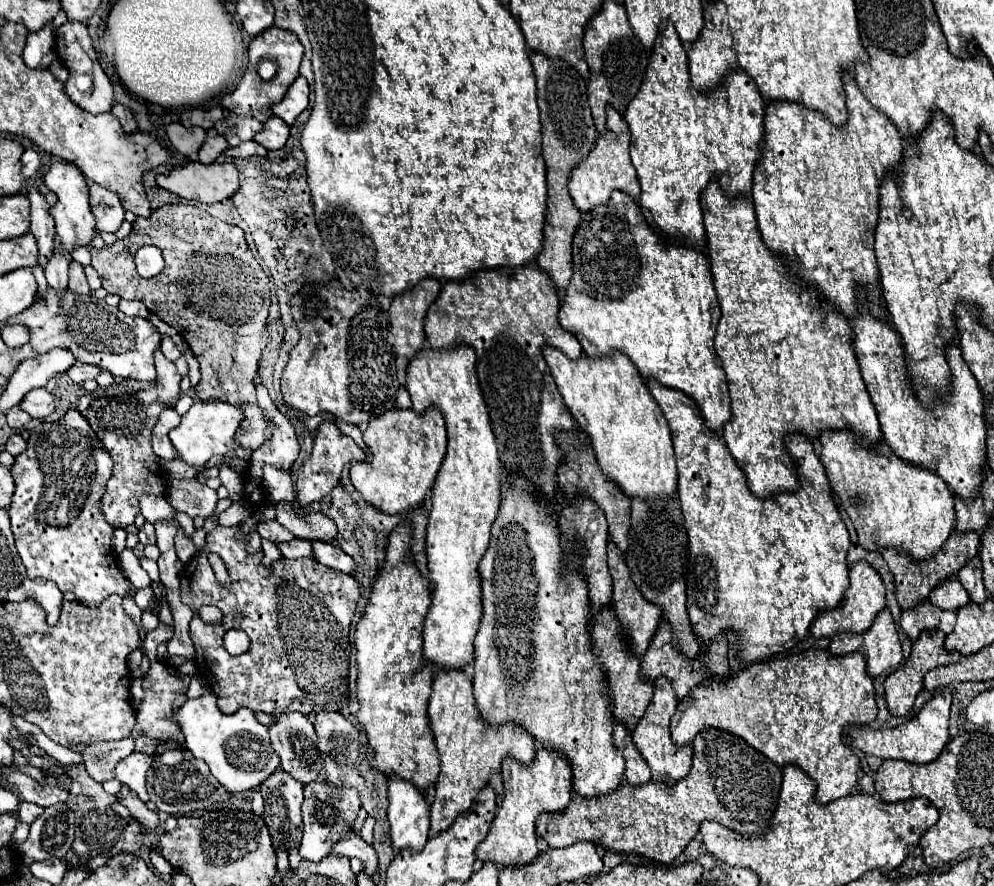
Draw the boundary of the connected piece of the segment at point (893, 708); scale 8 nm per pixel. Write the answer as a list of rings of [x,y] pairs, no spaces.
[[[925,630],[919,636],[919,640],[913,642],[913,650],[911,650],[911,656],[905,662],[905,666],[899,668],[897,672],[893,672],[885,680],[885,700],[887,700],[887,708],[889,708],[891,716],[905,716],[913,708],[913,702],[915,702],[917,694],[923,688],[923,676],[929,670],[933,670],[937,666],[949,666],[949,664],[959,662],[959,654],[947,652],[945,646],[943,646],[943,642],[945,642],[945,634],[941,630]]]

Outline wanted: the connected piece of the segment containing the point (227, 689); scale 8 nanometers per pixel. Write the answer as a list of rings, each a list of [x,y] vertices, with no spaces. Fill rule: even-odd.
[[[217,526],[205,538],[205,548],[195,552],[191,558],[191,576],[189,570],[181,574],[180,598],[193,610],[191,620],[191,638],[195,644],[195,662],[199,668],[199,676],[217,696],[217,706],[221,712],[233,714],[239,708],[251,708],[253,712],[261,710],[271,714],[275,708],[279,710],[299,710],[303,714],[317,714],[319,710],[341,710],[347,706],[349,690],[347,690],[347,672],[349,672],[349,624],[355,614],[357,600],[361,598],[359,582],[355,576],[323,566],[313,558],[279,558],[271,566],[263,564],[263,552],[249,554],[249,534],[241,532],[237,526],[225,528]],[[217,552],[229,574],[233,574],[233,588],[223,588],[209,562],[207,554]],[[211,604],[223,612],[221,624],[207,624],[199,616],[199,608]],[[231,628],[239,628],[247,632],[251,640],[251,648],[241,656],[231,656],[223,646],[223,634]]]

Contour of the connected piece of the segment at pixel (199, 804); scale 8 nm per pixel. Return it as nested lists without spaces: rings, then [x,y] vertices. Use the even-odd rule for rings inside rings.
[[[169,750],[165,754],[159,754],[159,758],[155,760],[157,764],[163,764],[163,766],[175,766],[175,768],[151,768],[151,772],[147,774],[149,800],[155,802],[159,812],[167,812],[171,816],[183,816],[201,808],[207,810],[213,804],[225,802],[229,798],[227,790],[209,772],[207,764],[203,760],[193,758],[189,750],[183,750],[183,752]]]

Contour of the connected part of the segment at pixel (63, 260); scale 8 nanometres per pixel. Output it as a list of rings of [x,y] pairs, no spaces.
[[[59,248],[53,250],[53,256],[45,264],[45,276],[49,286],[55,290],[65,290],[67,288],[67,270],[69,270],[69,256],[63,254]]]

